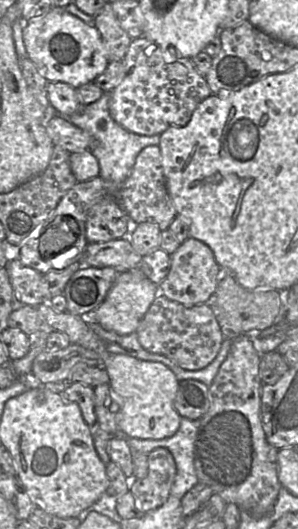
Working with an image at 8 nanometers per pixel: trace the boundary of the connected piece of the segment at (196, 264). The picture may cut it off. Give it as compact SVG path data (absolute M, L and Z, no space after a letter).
M188 237L170 255L171 268L165 279L158 285L159 294L186 307L210 303L224 270L218 265L212 250L202 241Z

